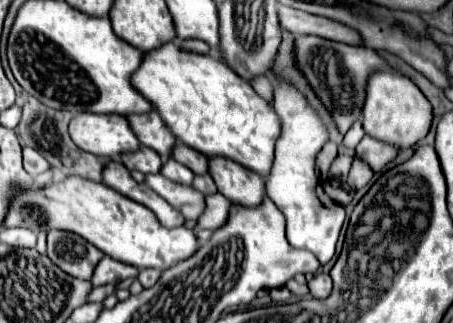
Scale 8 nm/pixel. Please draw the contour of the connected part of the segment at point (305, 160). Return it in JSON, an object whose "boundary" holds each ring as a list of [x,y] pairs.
{"boundary":[[[272,78],[272,84],[274,84],[274,92],[276,92],[274,112],[280,118],[282,132],[280,132],[280,136],[276,140],[272,172],[266,178],[266,194],[278,206],[278,210],[286,216],[286,236],[288,236],[288,242],[294,248],[310,250],[318,258],[320,264],[326,264],[334,256],[338,234],[340,234],[342,224],[344,224],[344,206],[338,206],[332,198],[328,198],[328,194],[318,184],[318,178],[314,174],[314,160],[316,160],[316,154],[320,152],[320,148],[328,142],[328,132],[326,132],[326,126],[322,124],[322,120],[318,118],[318,114],[308,106],[308,102],[298,94],[296,88],[290,88],[290,84],[280,84],[274,78]]]}

